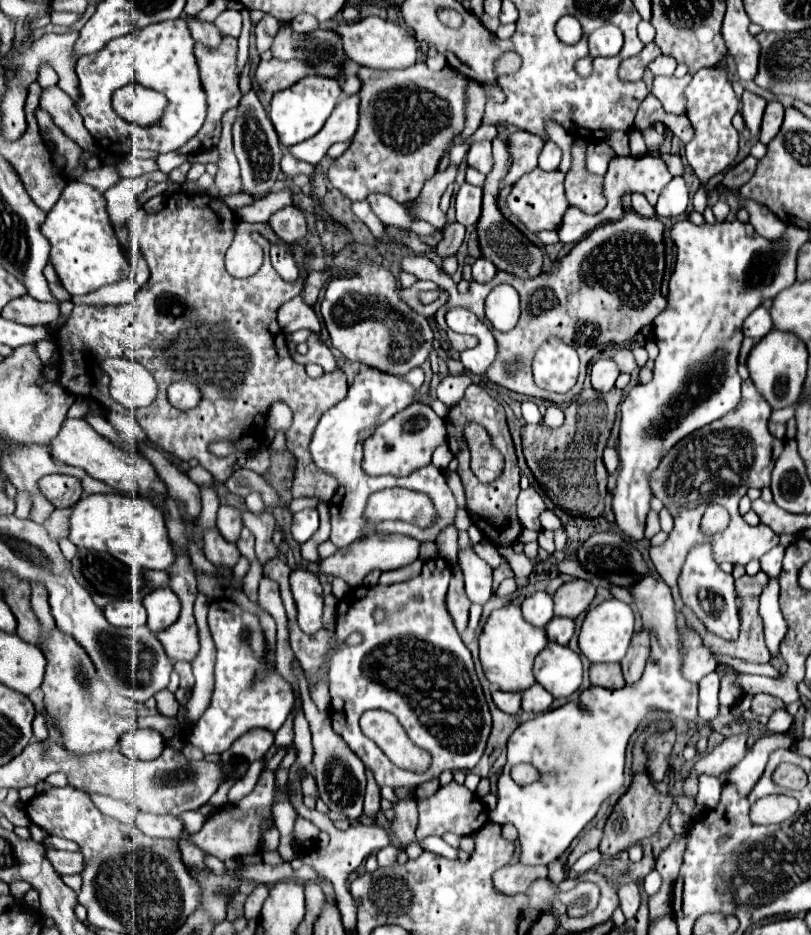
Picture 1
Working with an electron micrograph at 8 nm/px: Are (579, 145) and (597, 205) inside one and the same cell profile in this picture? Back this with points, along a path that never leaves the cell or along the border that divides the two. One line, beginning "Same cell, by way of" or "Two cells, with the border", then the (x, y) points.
Same cell, by way of (585, 187)

